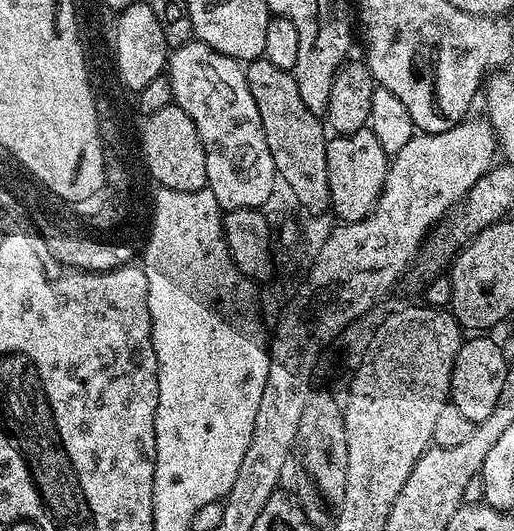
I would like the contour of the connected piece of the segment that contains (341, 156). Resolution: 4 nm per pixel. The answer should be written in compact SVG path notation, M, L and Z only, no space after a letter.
M365 127L347 136L335 135L326 145L326 161L333 215L338 215L339 221L348 224L362 220L374 209L374 203L386 181L388 154L384 146L380 146L380 142L376 142L376 134Z

